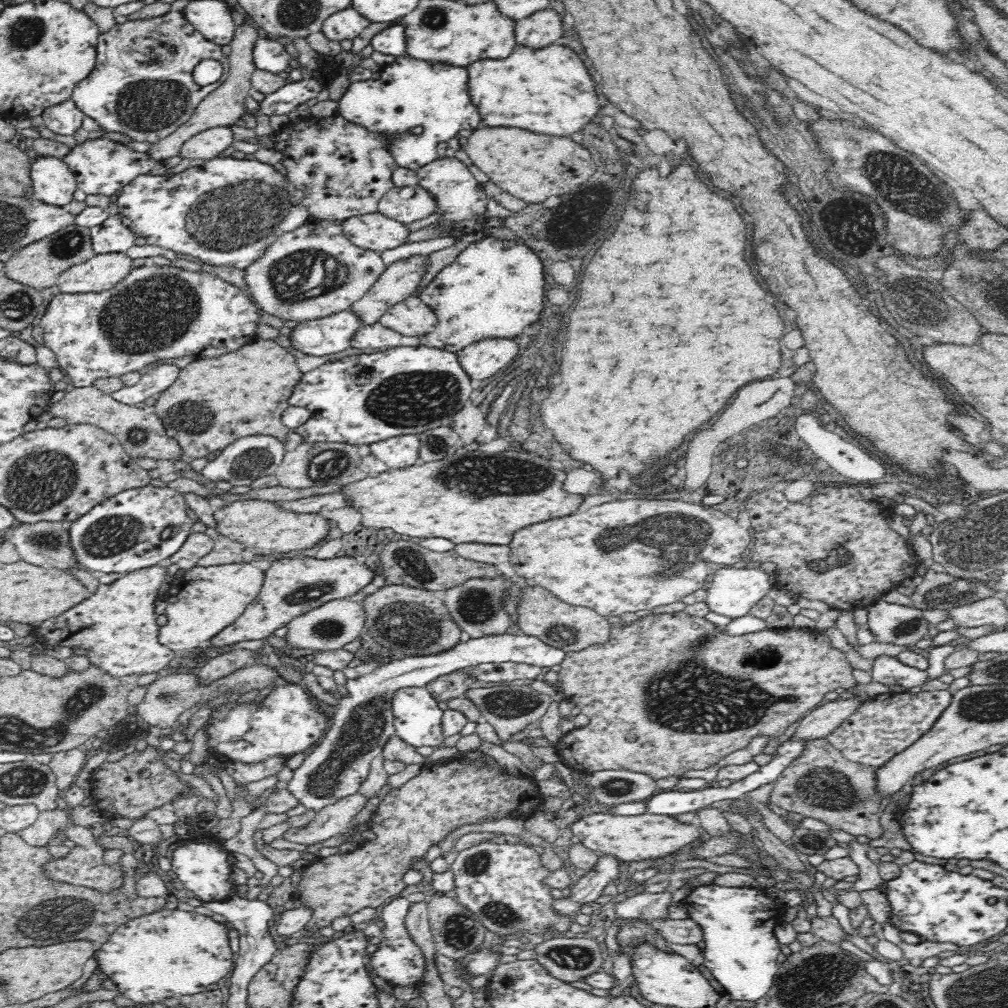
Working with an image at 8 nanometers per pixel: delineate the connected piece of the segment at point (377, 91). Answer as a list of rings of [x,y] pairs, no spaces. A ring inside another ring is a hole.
[[[406,55],[381,69],[380,78],[354,81],[337,102],[337,115],[385,138],[385,149],[396,166],[417,172],[438,159],[439,142],[454,138],[462,128],[474,130],[480,114],[468,100],[466,68],[428,64]]]

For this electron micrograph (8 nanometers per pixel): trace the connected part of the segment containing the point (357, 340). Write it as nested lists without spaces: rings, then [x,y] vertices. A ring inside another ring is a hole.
[[[375,322],[371,325],[363,325],[352,337],[352,348],[362,348],[362,350],[368,350],[368,348],[380,348],[381,350],[388,350],[396,348],[402,344],[402,338],[404,335],[386,328],[379,322]]]

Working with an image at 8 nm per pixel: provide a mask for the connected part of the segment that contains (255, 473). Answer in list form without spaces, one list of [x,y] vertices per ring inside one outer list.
[[[246,436],[221,451],[220,456],[206,464],[201,474],[212,482],[230,482],[232,486],[248,486],[256,478],[276,475],[286,452],[284,444],[270,436]]]

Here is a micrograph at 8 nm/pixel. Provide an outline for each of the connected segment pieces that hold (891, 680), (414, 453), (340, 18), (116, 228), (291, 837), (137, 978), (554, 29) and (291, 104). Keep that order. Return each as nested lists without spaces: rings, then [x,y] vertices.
[[[878,657],[873,660],[872,681],[886,686],[902,686],[910,689],[924,686],[933,680],[925,670],[918,670],[898,662],[894,657]]]
[[[416,435],[393,437],[371,444],[370,450],[389,470],[402,469],[419,463],[420,440]]]
[[[352,7],[336,12],[329,16],[322,25],[321,32],[333,44],[340,44],[345,40],[353,41],[356,36],[362,34],[362,30],[370,22]]]
[[[119,216],[108,217],[102,224],[89,228],[95,254],[125,253],[134,246],[135,233]]]
[[[352,794],[336,804],[322,808],[315,817],[302,828],[290,827],[282,837],[296,844],[310,846],[322,842],[335,834],[344,832],[350,820],[366,806],[368,798],[361,794]]]
[[[171,904],[167,908],[158,912],[152,912],[152,914],[146,914],[145,916],[138,916],[137,918],[132,918],[132,920],[128,920],[128,922],[121,924],[110,936],[110,940],[99,945],[93,958],[96,961],[97,970],[99,970],[99,972],[103,972],[107,978],[110,978],[110,980],[114,982],[118,990],[118,994],[121,994],[122,997],[127,998],[128,1000],[131,1000],[134,1005],[144,1007],[145,1005],[161,1004],[161,1002],[168,1000],[168,998],[180,998],[181,996],[186,995],[190,996],[204,992],[211,987],[216,987],[216,982],[218,982],[218,980],[222,980],[222,978],[228,976],[228,974],[232,972],[236,956],[232,953],[230,947],[229,929],[226,927],[225,922],[217,922],[210,916],[204,916],[204,914],[198,914],[198,912],[182,912],[182,910],[177,910]]]
[[[551,7],[515,22],[516,44],[520,46],[540,50],[556,45],[556,40],[562,38],[563,21]]]
[[[312,77],[310,80],[292,81],[276,92],[267,94],[264,101],[261,102],[259,110],[261,114],[268,116],[271,114],[288,115],[301,104],[317,97],[320,92],[323,92],[322,87]]]

